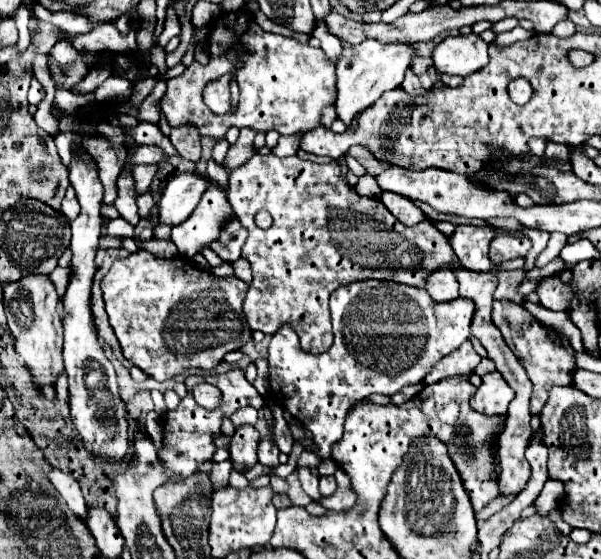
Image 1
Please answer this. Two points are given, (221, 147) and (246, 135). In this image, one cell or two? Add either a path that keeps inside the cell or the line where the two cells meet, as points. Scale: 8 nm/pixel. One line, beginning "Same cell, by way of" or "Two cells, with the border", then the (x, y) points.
Two cells, with the border (230, 145), (225, 158), (225, 164), (232, 171)

